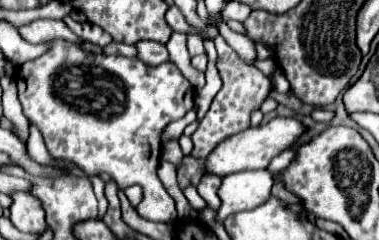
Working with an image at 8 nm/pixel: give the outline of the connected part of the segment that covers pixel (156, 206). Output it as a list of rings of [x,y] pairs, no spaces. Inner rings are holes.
[[[52,40],[42,56],[20,64],[16,76],[18,100],[22,104],[24,116],[40,128],[52,158],[72,162],[88,176],[100,176],[106,172],[118,182],[118,188],[122,190],[132,184],[138,184],[142,188],[146,186],[144,200],[136,208],[138,214],[144,220],[166,224],[177,219],[177,211],[172,196],[166,192],[166,188],[156,176],[162,148],[160,136],[172,120],[182,118],[194,104],[192,84],[188,84],[188,80],[176,66],[168,64],[174,62],[166,62],[166,66],[146,66],[140,58],[94,54],[80,48],[78,44],[70,44],[66,40]]]

